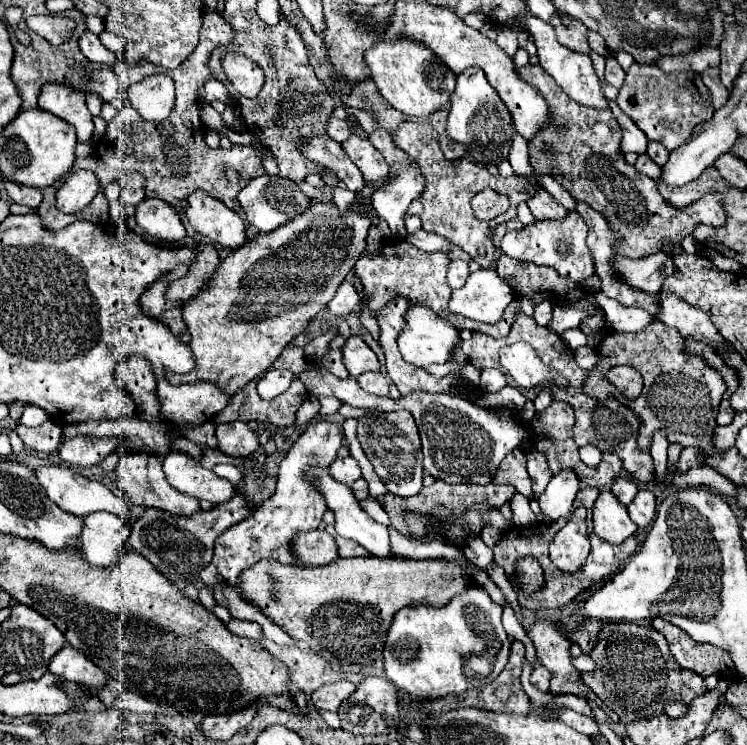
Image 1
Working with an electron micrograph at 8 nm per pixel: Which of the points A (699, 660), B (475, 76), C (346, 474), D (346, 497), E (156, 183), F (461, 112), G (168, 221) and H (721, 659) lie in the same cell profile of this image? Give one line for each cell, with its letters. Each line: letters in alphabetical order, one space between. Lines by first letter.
A H
B F
C
D
E
G

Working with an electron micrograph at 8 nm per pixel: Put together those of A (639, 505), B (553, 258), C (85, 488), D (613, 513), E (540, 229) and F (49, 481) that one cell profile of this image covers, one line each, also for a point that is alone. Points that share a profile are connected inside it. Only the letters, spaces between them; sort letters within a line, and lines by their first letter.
A
B E
C F
D

